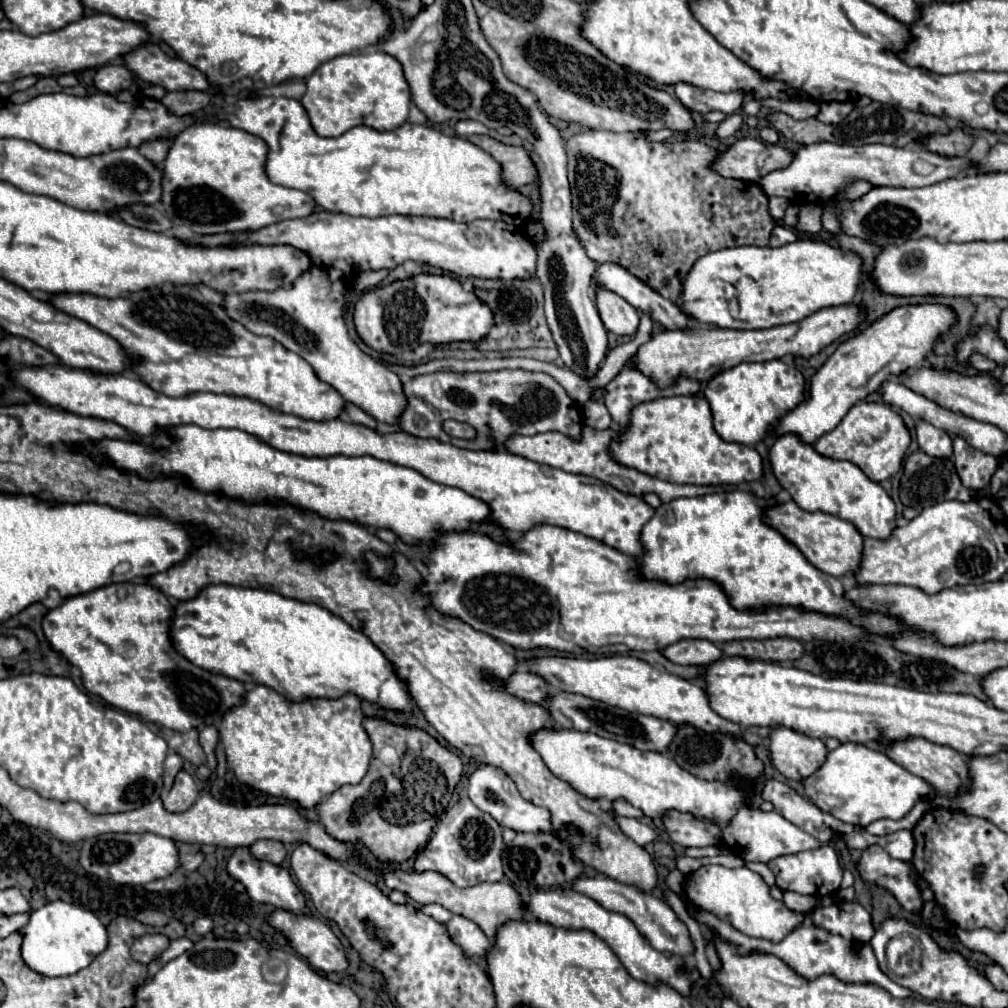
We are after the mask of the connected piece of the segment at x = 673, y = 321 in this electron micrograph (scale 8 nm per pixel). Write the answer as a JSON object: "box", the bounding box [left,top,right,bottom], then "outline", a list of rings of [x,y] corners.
{"box":[592,263,690,331],"outline":[[[602,263],[602,265],[598,265],[598,269],[596,269],[592,281],[594,281],[596,287],[608,289],[608,291],[612,291],[612,293],[624,297],[624,301],[628,301],[638,313],[652,317],[652,321],[656,321],[660,327],[664,327],[664,329],[668,329],[668,331],[676,331],[676,329],[686,329],[686,327],[688,327],[690,317],[680,309],[678,303],[660,297],[660,293],[656,293],[656,291],[650,289],[648,285],[644,285],[640,279],[636,279],[634,275],[630,275],[624,267],[616,265],[616,263]]]}

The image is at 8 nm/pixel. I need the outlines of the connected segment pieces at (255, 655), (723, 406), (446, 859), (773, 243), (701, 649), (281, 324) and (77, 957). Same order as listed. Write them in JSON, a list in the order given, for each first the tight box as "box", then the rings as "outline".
[{"box":[170,585,414,713],"outline":[[[210,585],[202,589],[196,599],[178,603],[170,635],[174,647],[194,665],[216,675],[238,679],[242,683],[268,685],[282,697],[288,697],[288,701],[304,701],[316,697],[336,699],[352,693],[380,709],[404,713],[410,713],[410,707],[414,703],[408,693],[408,685],[396,675],[394,665],[364,633],[352,629],[348,623],[328,613],[328,609],[320,605],[288,599],[274,591],[234,585]]]},{"box":[704,359,806,445],"outline":[[[772,359],[772,361],[764,361],[764,363],[740,363],[732,369],[726,369],[722,373],[718,373],[716,377],[712,377],[704,389],[704,395],[706,395],[712,415],[714,415],[716,433],[724,441],[734,441],[734,443],[742,443],[742,445],[756,445],[762,439],[766,439],[774,431],[774,427],[780,423],[780,419],[788,411],[796,409],[798,403],[804,401],[804,393],[806,393],[806,381],[804,381],[802,373],[794,365],[786,365],[780,359]]]},{"box":[414,799,504,887],"outline":[[[460,799],[450,811],[444,813],[432,833],[430,843],[416,855],[414,869],[418,873],[438,871],[460,887],[472,887],[484,881],[500,881],[504,877],[502,849],[502,827],[488,813],[480,811],[470,799]]]},{"box":[770,225,796,247],"outline":[[[776,225],[772,229],[772,235],[770,235],[770,247],[780,247],[780,245],[786,245],[786,243],[792,243],[796,241],[796,231],[786,227],[786,225]]]},{"box":[662,639,722,665],"outline":[[[682,639],[662,653],[678,665],[706,665],[722,657],[722,649],[706,639]]]},{"box":[226,267,404,425],"outline":[[[312,267],[296,279],[292,289],[280,287],[272,293],[248,291],[228,295],[226,313],[230,319],[242,323],[248,331],[256,335],[268,335],[306,359],[314,367],[318,379],[332,385],[348,403],[354,403],[376,421],[394,425],[396,417],[400,417],[400,409],[404,409],[402,381],[388,367],[362,353],[348,337],[342,317],[344,289],[348,283],[350,277],[338,269]]]},{"box":[22,901,108,977],"outline":[[[54,901],[32,911],[32,917],[22,935],[22,957],[26,965],[46,977],[64,977],[78,973],[108,947],[106,925],[92,911],[64,901]]]}]

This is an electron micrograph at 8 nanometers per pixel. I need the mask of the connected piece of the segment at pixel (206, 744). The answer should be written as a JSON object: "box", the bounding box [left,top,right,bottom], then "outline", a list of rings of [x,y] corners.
{"box":[200,725,218,771],"outline":[[[208,725],[200,731],[200,745],[204,753],[208,755],[208,767],[214,771],[216,769],[216,757],[214,757],[214,747],[218,741],[218,729],[214,725]]]}

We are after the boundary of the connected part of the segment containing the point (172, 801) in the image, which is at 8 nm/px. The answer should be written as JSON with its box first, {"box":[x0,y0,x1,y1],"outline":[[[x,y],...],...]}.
{"box":[164,771,200,813],"outline":[[[180,771],[176,775],[174,787],[164,797],[164,807],[166,807],[166,811],[172,811],[172,813],[186,811],[194,805],[198,795],[200,795],[200,789],[198,789],[195,779],[192,775],[188,775],[186,771]]]}

